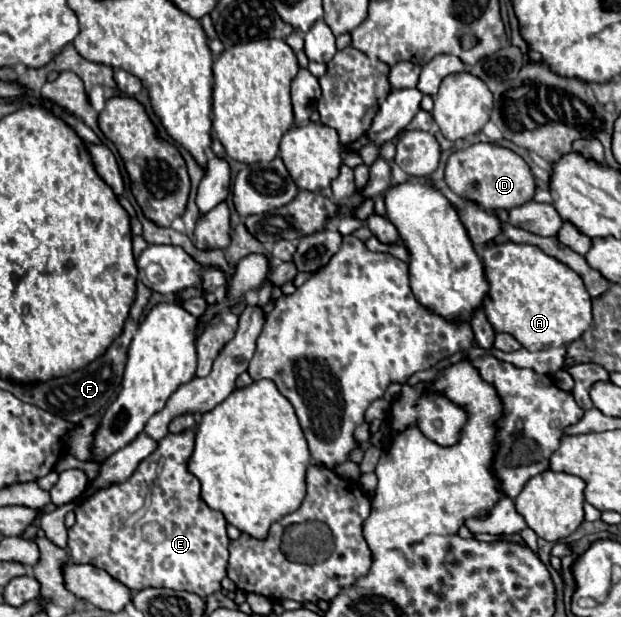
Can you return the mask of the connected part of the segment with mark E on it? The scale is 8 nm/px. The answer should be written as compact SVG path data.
M186 429L182 433L168 433L160 439L156 451L144 457L136 471L124 483L112 483L110 487L98 489L88 499L76 507L76 525L68 531L68 549L74 563L90 563L104 569L116 581L124 583L132 591L144 587L166 587L166 589L186 589L200 597L208 597L220 591L220 581L226 577L228 565L228 535L226 519L220 511L210 509L200 497L198 479L188 473L186 463L194 449L194 431Z

